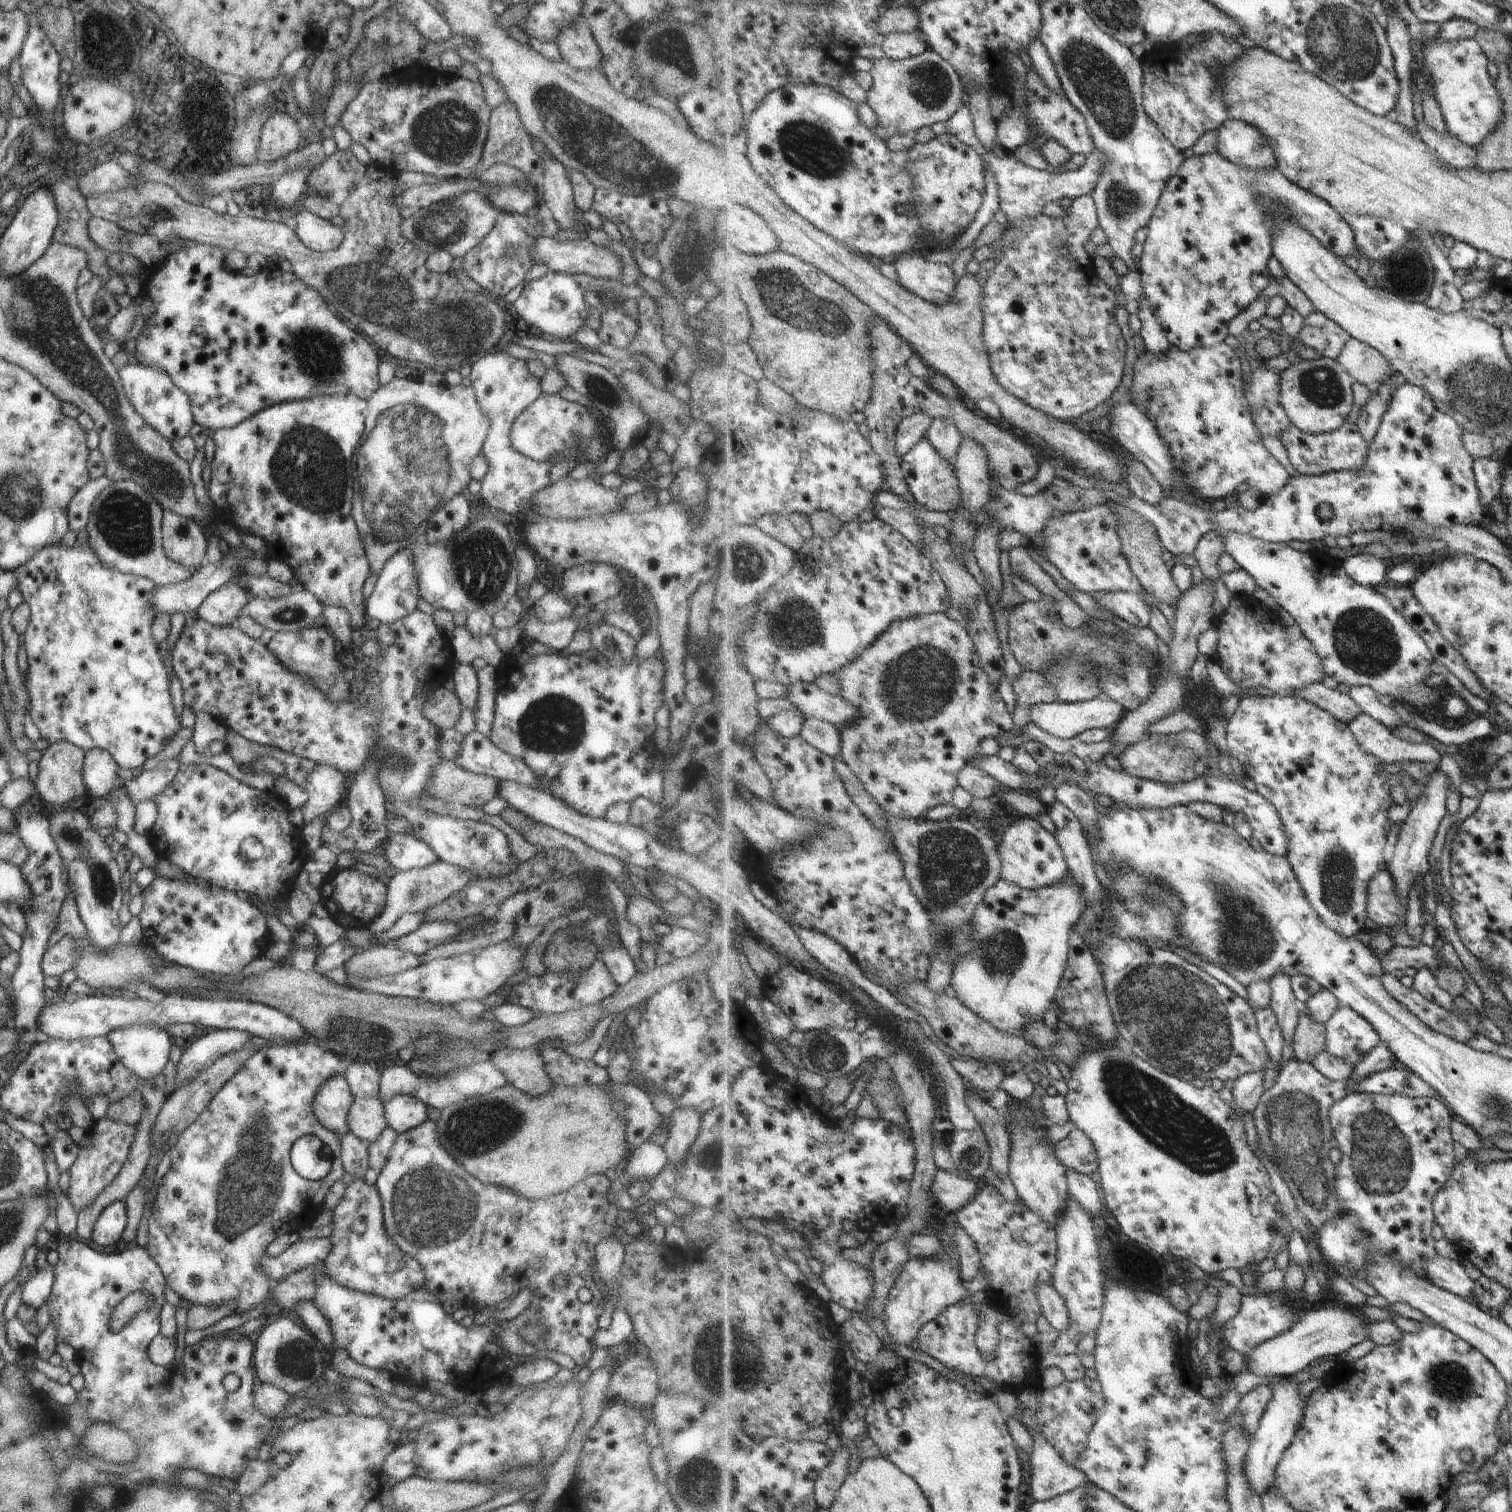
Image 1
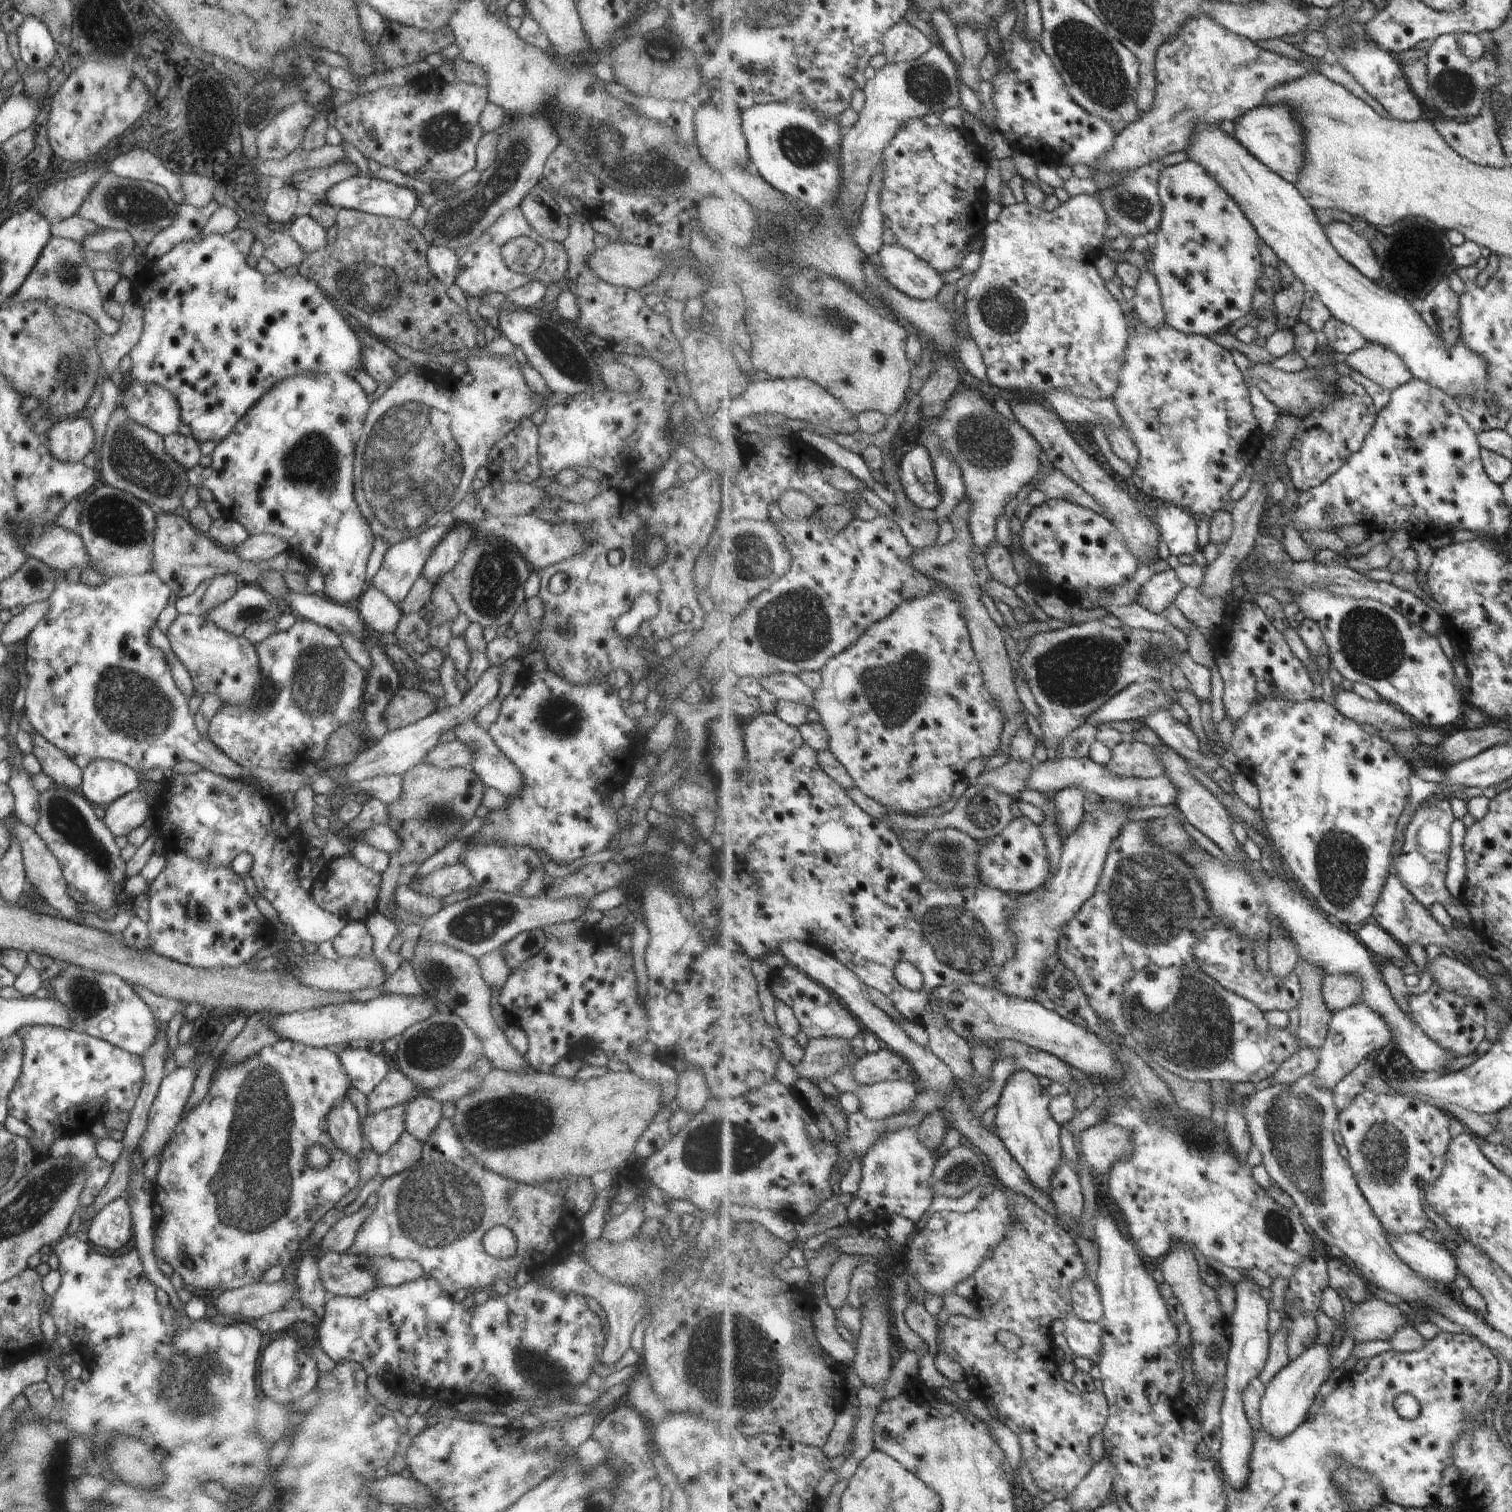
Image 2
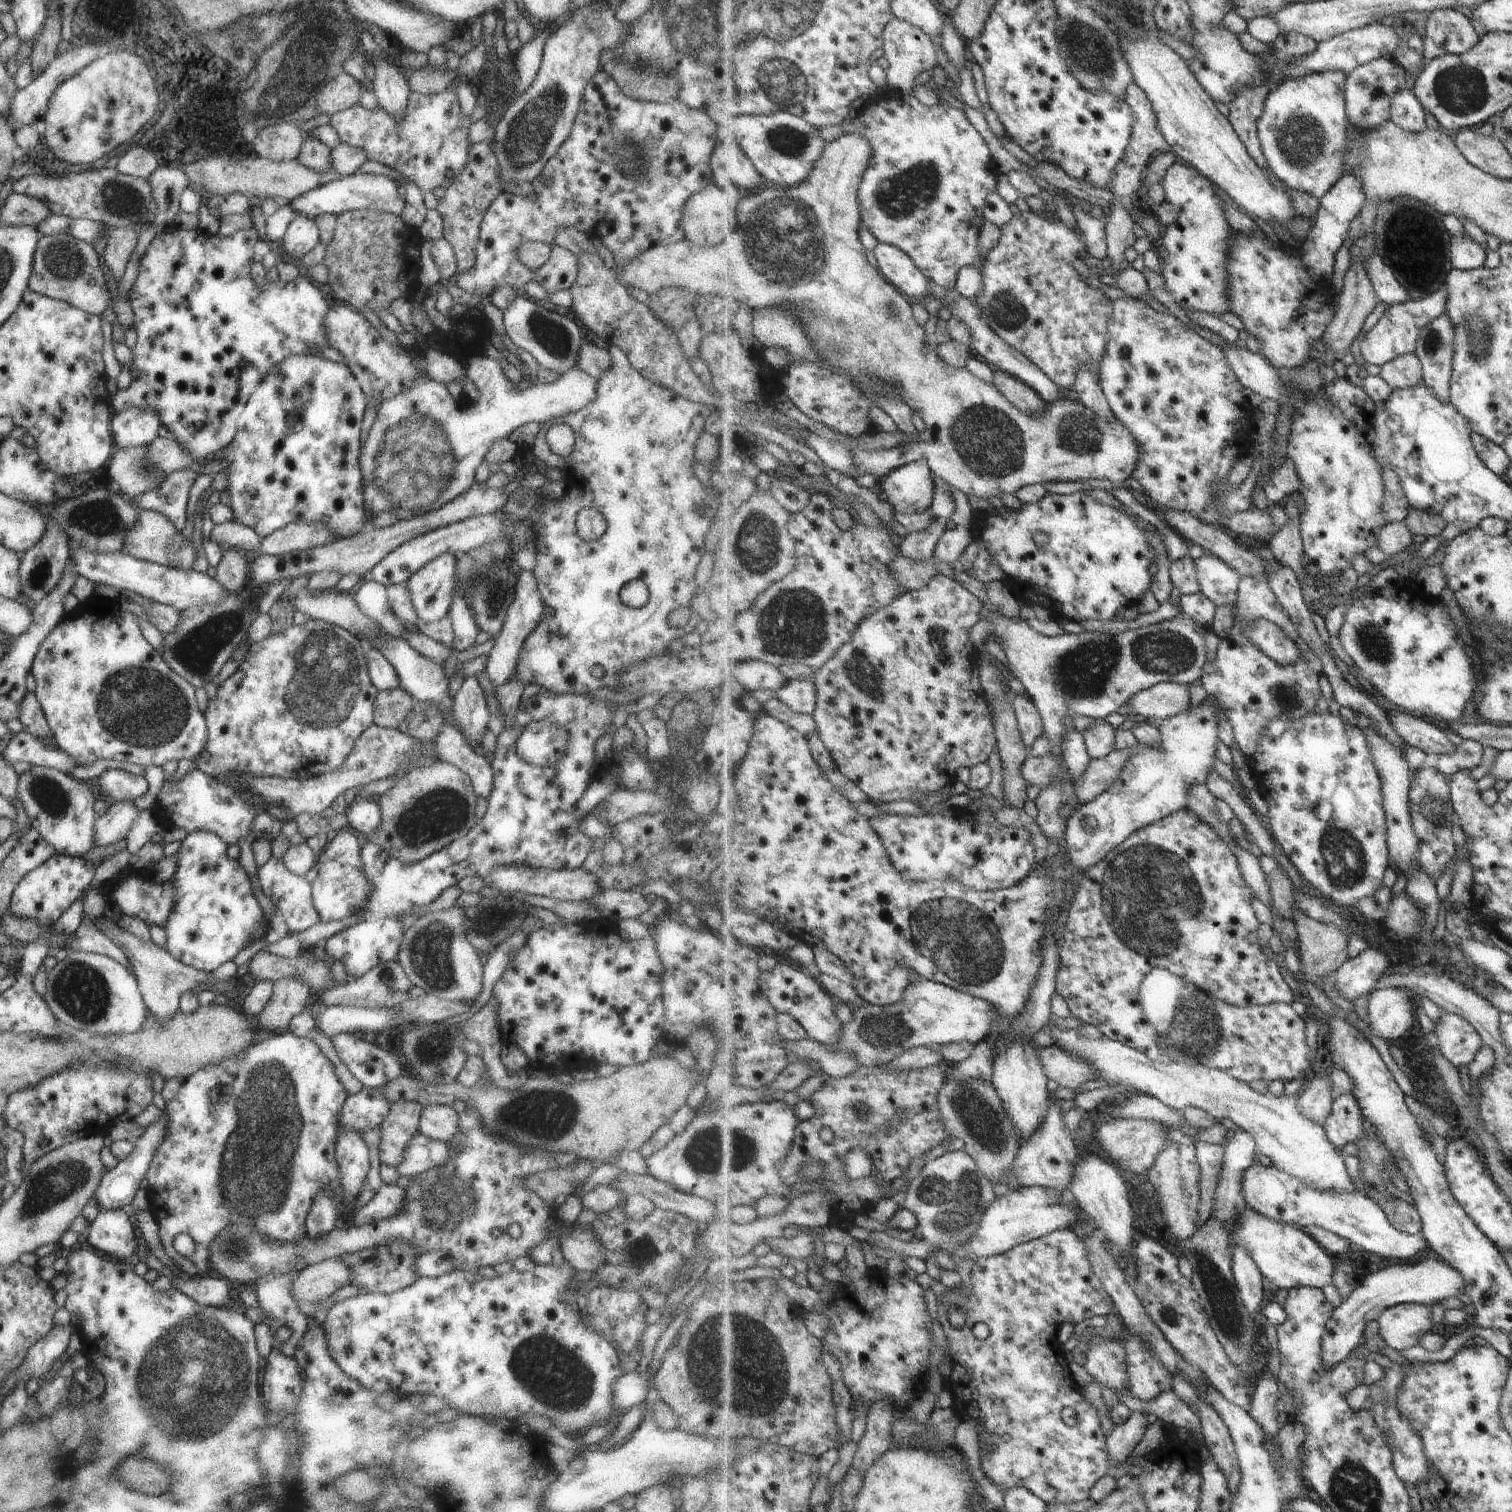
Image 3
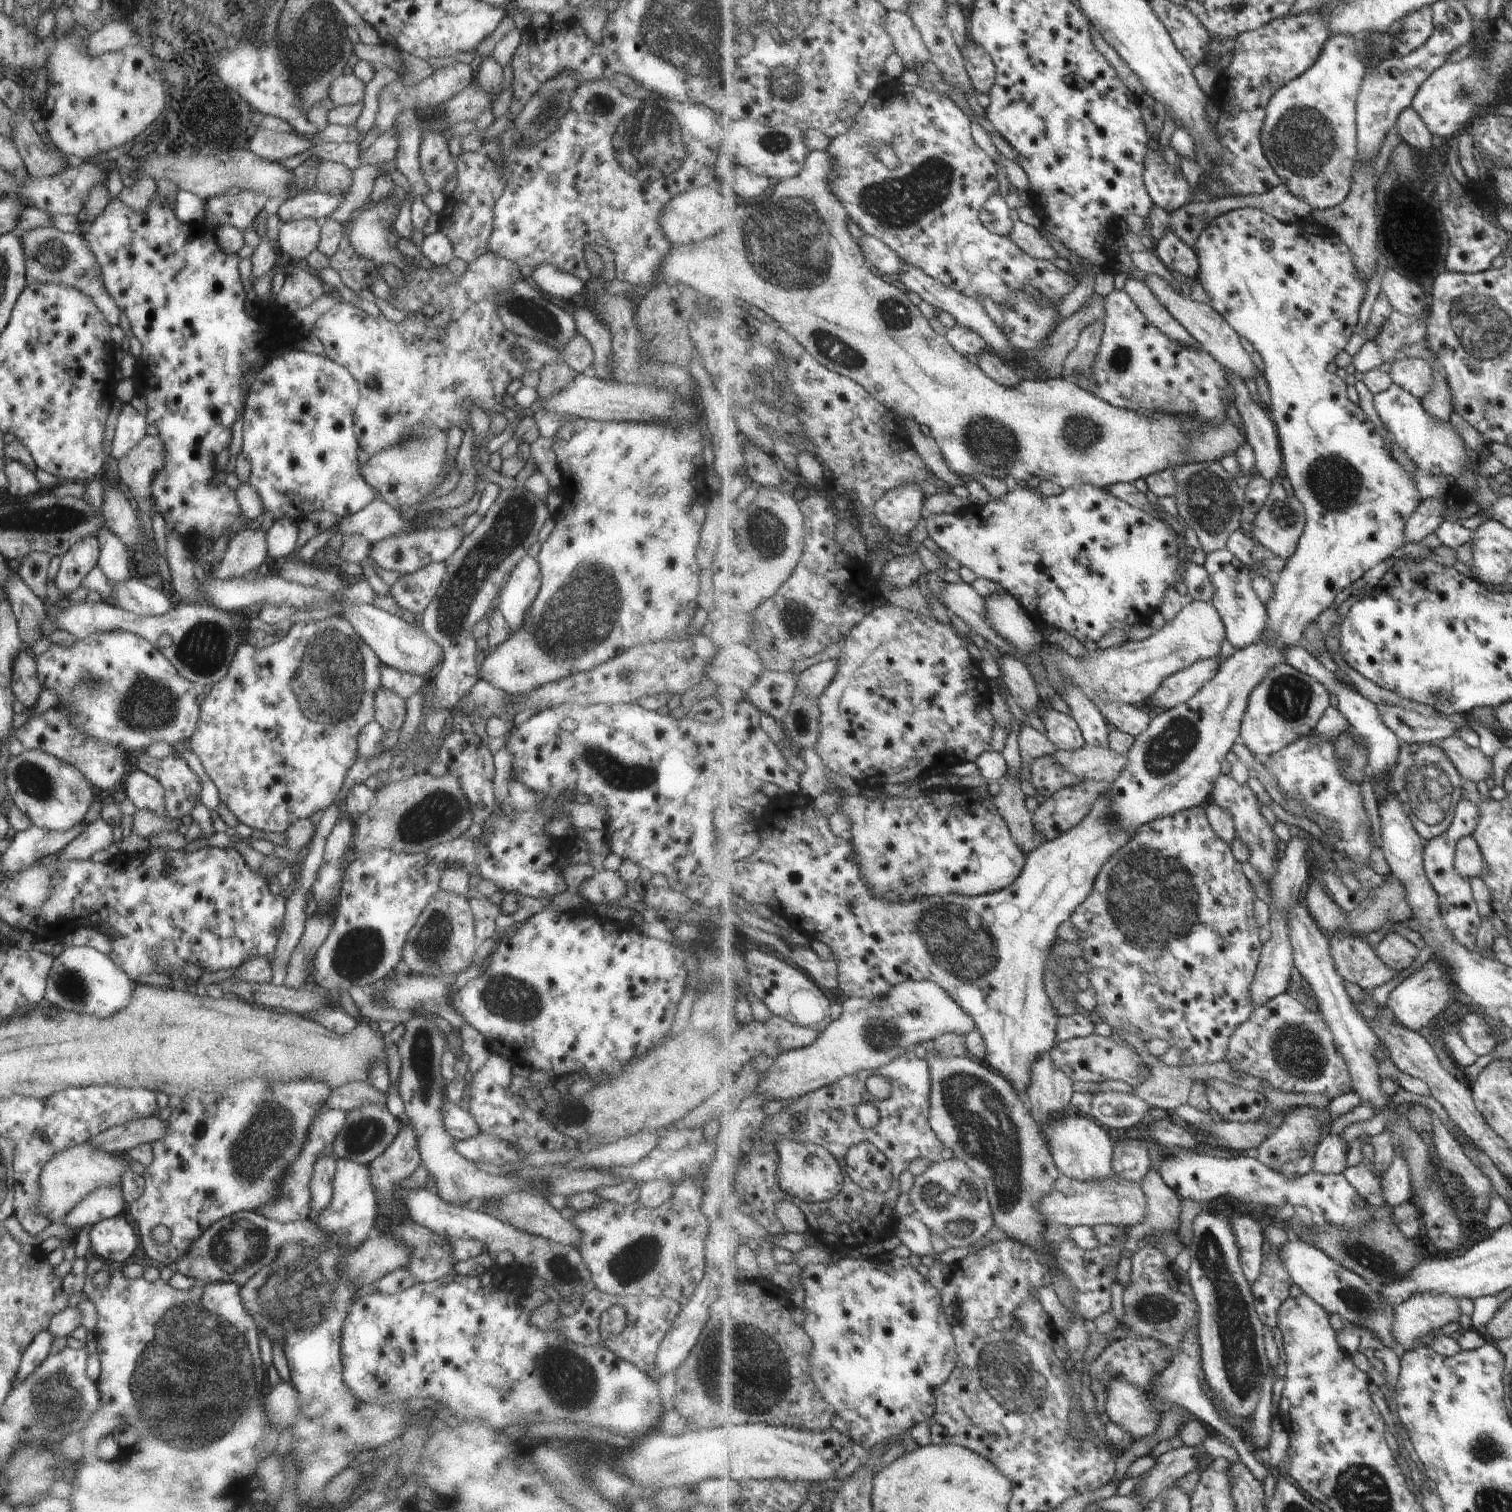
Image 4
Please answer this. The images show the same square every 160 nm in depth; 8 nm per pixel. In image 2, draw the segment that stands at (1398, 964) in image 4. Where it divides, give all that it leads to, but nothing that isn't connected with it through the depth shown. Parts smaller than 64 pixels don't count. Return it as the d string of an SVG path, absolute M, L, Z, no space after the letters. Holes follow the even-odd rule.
M1336 974L1325 978L1322 991L1330 1010L1342 1011L1364 1000L1362 980L1357 976Z

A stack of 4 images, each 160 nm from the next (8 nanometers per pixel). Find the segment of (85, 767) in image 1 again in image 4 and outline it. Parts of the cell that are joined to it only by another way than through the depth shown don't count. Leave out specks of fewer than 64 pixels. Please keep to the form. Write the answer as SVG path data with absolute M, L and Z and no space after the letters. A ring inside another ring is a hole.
M130 766L121 782L125 786L125 798L135 809L166 816L163 812L163 790L155 778Z

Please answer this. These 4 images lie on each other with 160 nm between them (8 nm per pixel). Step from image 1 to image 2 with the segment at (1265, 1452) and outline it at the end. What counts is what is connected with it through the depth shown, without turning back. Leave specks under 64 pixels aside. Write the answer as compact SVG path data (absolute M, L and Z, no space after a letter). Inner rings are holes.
M1322 1340L1317 1344L1313 1344L1307 1349L1301 1358L1291 1361L1267 1386L1265 1394L1262 1398L1260 1406L1260 1415L1262 1418L1262 1427L1264 1431L1271 1433L1274 1439L1287 1437L1288 1434L1294 1433L1305 1421L1308 1420L1309 1408L1315 1402L1315 1396L1319 1392L1319 1388L1329 1380L1331 1376L1331 1352L1329 1345Z

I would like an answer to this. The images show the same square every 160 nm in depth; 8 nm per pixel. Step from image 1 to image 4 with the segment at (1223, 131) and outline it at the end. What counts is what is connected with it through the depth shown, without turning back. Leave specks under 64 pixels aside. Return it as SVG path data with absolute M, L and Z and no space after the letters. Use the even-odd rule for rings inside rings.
M1341 34L1341 36L1330 36L1326 46L1316 65L1310 70L1307 70L1303 76L1289 82L1277 90L1268 105L1268 117L1264 121L1264 129L1262 130L1262 142L1264 143L1264 152L1268 156L1269 163L1272 164L1273 170L1277 172L1282 184L1285 184L1293 194L1299 196L1309 202L1315 211L1326 210L1335 206L1341 205L1352 191L1352 182L1356 174L1356 159L1357 159L1357 94L1361 93L1361 84L1365 79L1366 65L1361 60L1361 54L1357 50L1355 44L1356 36L1353 34Z

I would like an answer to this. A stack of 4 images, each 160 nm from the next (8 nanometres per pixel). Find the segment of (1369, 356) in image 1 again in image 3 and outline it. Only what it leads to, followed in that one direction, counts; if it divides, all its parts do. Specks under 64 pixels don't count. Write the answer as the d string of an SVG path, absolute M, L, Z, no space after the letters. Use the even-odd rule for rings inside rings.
M1415 353L1398 356L1381 367L1380 375L1394 389L1412 389L1424 382L1422 360Z

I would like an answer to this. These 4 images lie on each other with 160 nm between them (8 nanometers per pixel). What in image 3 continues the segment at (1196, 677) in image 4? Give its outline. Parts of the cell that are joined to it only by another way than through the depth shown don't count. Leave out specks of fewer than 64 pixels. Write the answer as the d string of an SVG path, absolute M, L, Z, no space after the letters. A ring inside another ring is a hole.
M1159 683L1132 696L1123 713L1128 717L1141 714L1162 721L1186 711L1190 704L1188 683Z

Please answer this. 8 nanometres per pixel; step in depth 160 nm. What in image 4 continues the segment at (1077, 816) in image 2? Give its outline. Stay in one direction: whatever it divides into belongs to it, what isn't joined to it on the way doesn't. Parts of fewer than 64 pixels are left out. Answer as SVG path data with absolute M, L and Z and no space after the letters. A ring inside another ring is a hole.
M1041 703L1039 717L1044 725L1046 736L1060 749L1075 751L1086 746L1079 724L1070 715L1061 714L1049 704Z

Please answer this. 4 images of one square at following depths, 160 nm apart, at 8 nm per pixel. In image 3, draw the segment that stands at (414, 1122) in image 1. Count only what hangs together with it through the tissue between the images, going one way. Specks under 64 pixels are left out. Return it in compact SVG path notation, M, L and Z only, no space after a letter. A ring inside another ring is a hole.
M451 1105L422 1106L419 1120L418 1132L440 1141L449 1141L458 1130L458 1114Z

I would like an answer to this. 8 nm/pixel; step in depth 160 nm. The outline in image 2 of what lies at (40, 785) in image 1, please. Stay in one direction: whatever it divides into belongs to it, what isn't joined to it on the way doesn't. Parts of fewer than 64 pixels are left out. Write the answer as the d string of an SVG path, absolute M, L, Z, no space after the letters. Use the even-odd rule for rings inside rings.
M38 732L30 734L32 754L53 785L74 790L82 781L82 770L61 750L46 741Z

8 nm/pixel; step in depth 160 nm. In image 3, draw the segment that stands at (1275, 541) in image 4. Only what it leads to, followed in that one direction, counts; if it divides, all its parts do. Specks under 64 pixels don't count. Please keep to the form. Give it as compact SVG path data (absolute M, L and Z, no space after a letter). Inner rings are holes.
M1270 502L1265 509L1251 508L1237 512L1223 526L1229 534L1262 538L1268 544L1289 521L1286 508L1281 503Z

